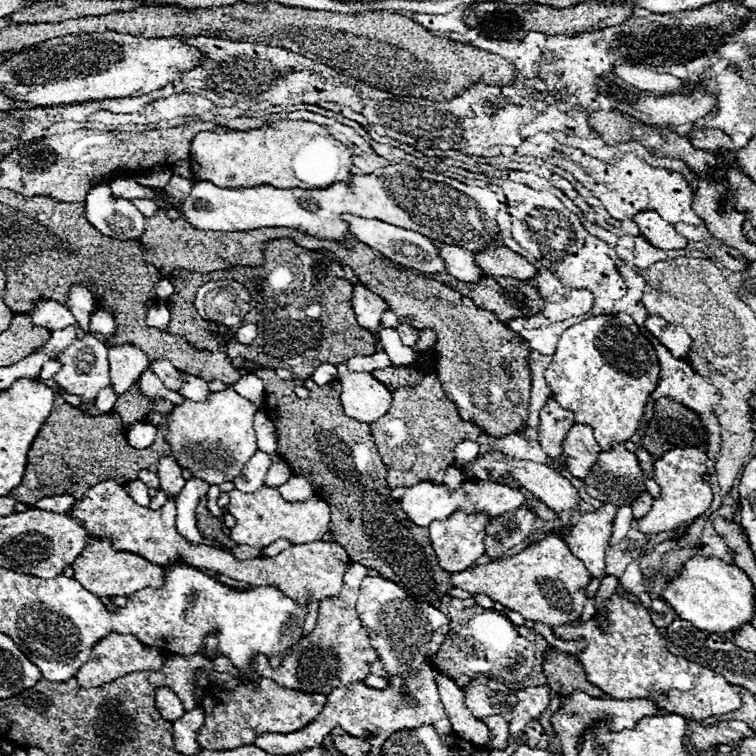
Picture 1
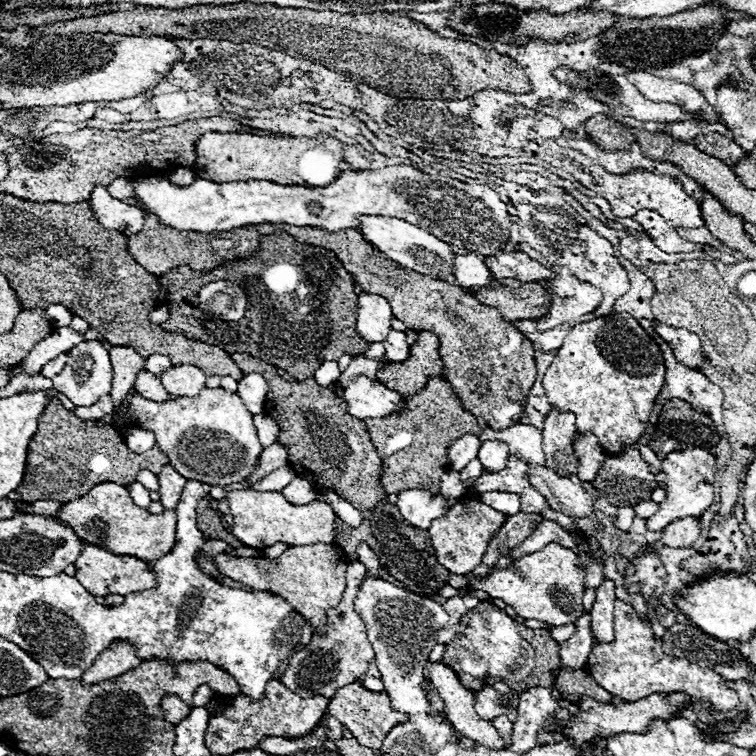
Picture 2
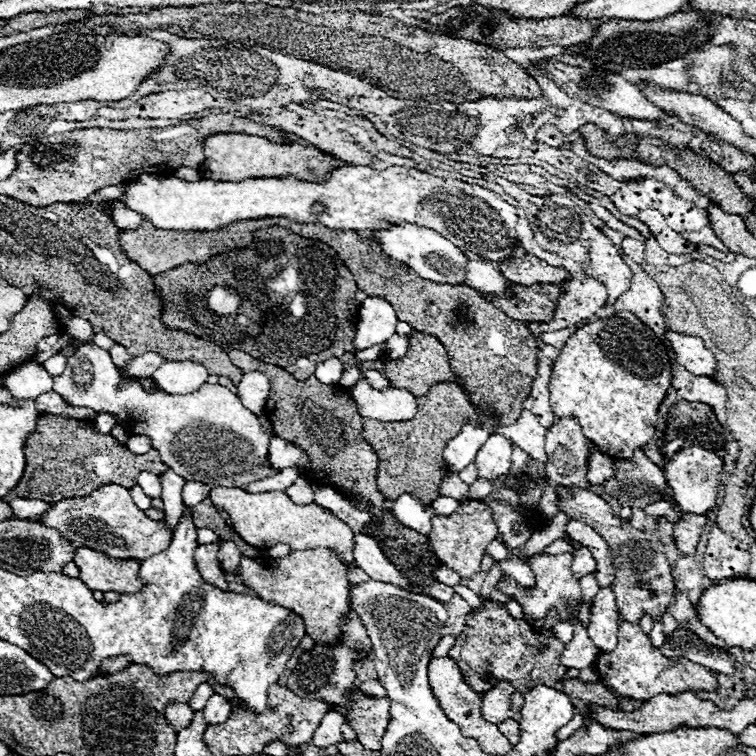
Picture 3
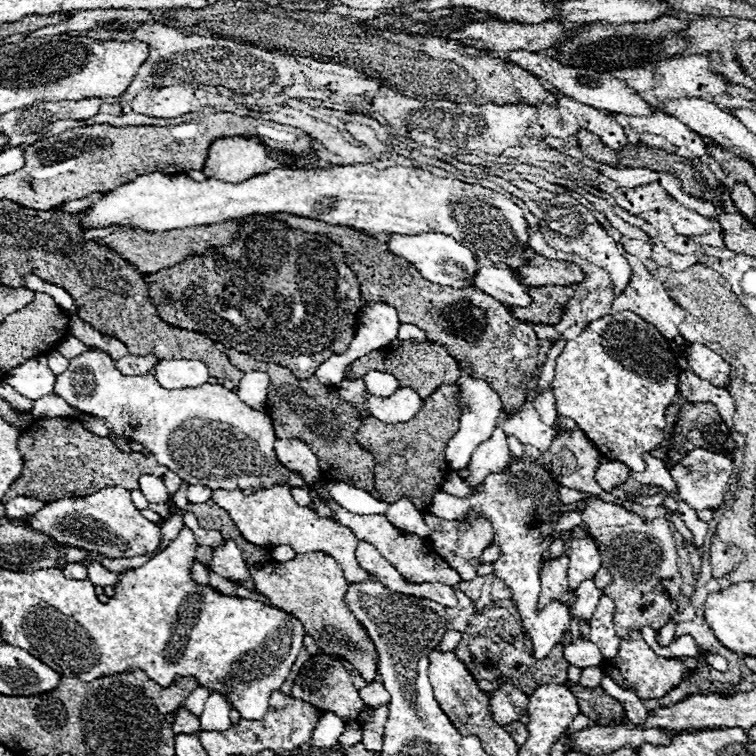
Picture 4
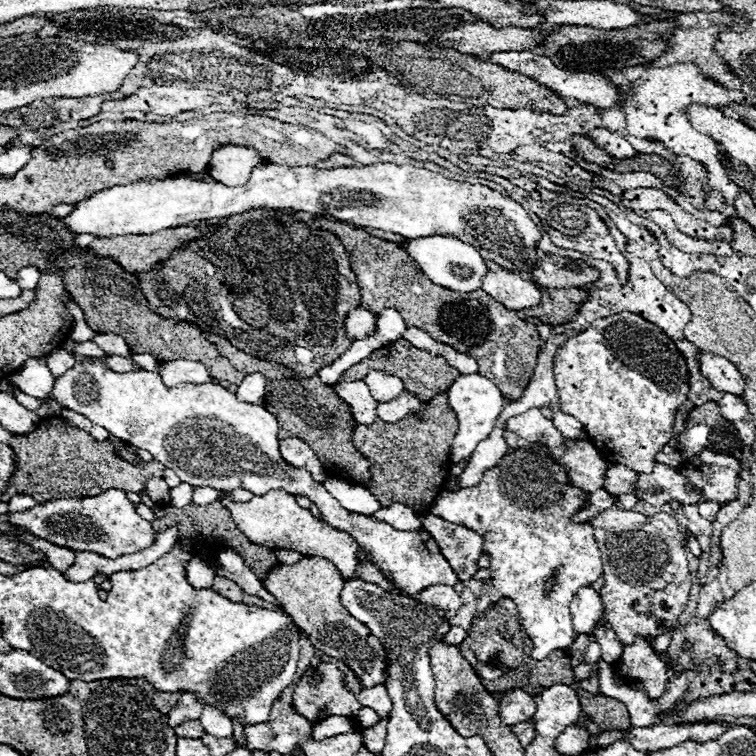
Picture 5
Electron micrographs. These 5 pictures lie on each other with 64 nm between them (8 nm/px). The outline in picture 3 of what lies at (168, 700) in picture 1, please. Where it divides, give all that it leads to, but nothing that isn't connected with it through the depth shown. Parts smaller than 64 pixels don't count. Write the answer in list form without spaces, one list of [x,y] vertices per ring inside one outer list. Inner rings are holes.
[[[170,702],[164,710],[164,716],[166,716],[168,724],[172,724],[172,728],[176,728],[176,732],[178,732],[180,728],[186,728],[190,724],[194,710],[182,702]]]

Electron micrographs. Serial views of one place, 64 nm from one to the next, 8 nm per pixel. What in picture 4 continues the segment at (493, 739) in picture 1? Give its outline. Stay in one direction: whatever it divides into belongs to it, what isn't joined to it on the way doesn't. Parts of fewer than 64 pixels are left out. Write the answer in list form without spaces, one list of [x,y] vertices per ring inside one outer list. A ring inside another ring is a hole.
[[[510,722],[510,724],[504,726],[504,730],[512,736],[512,740],[514,740],[516,744],[524,744],[526,738],[528,738],[528,734],[526,734],[526,726],[524,726],[522,722]]]

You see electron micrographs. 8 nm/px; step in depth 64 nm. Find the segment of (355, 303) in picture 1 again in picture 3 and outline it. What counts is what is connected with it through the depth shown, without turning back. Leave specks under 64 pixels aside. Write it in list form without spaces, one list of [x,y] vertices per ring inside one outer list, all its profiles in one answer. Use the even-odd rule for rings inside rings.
[[[368,296],[358,310],[358,324],[354,338],[356,352],[386,342],[396,332],[396,322],[398,318],[394,314],[394,308],[384,298]]]

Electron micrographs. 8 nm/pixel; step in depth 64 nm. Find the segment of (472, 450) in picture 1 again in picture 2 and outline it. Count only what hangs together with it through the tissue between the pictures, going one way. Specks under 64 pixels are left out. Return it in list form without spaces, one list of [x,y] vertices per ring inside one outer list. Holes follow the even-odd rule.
[[[466,434],[458,440],[454,440],[454,444],[448,448],[448,454],[450,454],[450,468],[452,470],[462,470],[466,468],[466,464],[476,458],[476,450],[480,448],[480,440],[472,434]]]

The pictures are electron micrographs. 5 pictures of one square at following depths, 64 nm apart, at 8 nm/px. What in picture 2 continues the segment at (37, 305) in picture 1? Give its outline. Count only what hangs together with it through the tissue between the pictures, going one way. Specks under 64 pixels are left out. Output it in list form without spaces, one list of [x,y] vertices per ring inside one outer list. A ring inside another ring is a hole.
[[[50,304],[50,306],[46,306],[44,316],[46,316],[46,320],[48,320],[54,328],[70,326],[70,322],[72,322],[72,318],[74,318],[72,312],[70,312],[68,308],[64,308],[62,304]]]

